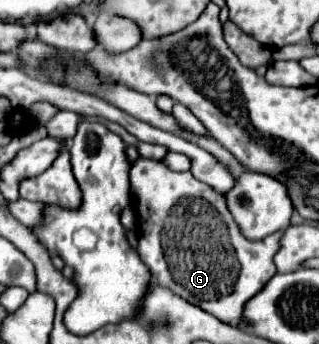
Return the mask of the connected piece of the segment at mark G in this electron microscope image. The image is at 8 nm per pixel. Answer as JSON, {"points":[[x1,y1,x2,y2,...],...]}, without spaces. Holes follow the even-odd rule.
{"points":[[137,159,131,167,131,191,135,195,135,215,137,215,137,231,139,231,139,255,143,263,149,267,151,275,157,279,161,287,167,287,175,295,185,301,201,307,203,311,215,315,223,323,237,325,243,313,245,301,249,301,255,293,263,289,263,285,275,275,273,255,279,249,279,235,269,235,261,241,243,239,239,227,235,225,231,213,227,211,225,197,215,193,205,183,197,181,189,171,175,173,167,169,161,161],[169,257,181,257,183,263,169,263]]}

